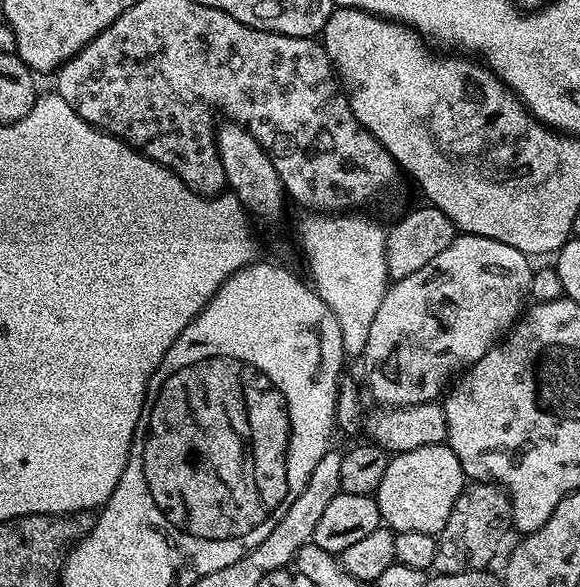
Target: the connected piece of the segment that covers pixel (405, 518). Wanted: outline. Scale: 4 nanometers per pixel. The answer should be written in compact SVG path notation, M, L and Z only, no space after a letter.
M422 446L404 454L395 454L373 497L379 505L379 517L390 529L398 532L425 532L438 536L453 512L453 504L465 485L461 460L450 446Z

